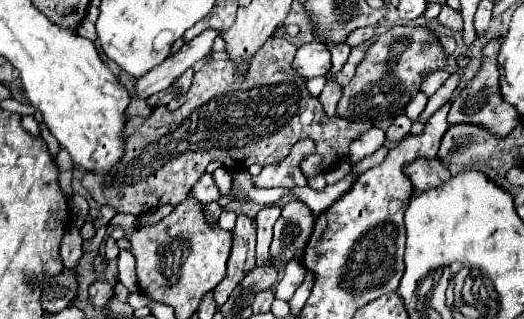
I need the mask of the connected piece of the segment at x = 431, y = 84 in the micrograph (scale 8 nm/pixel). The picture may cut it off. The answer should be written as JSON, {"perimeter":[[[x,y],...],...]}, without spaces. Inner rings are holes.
{"perimeter":[[[441,69],[441,71],[431,71],[429,75],[423,77],[423,83],[421,83],[421,91],[431,97],[445,81],[449,79],[449,71],[447,69]]]}

